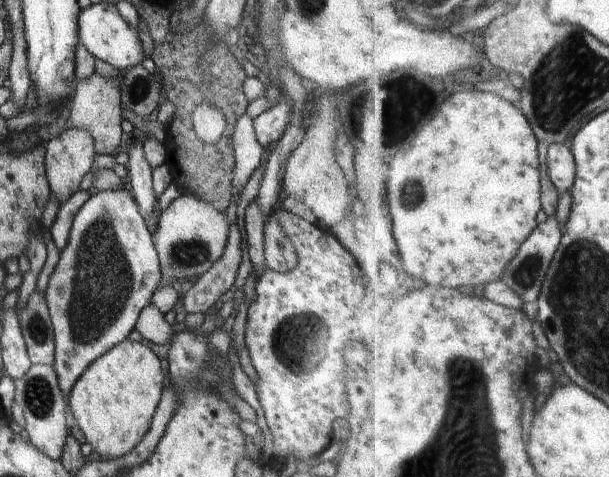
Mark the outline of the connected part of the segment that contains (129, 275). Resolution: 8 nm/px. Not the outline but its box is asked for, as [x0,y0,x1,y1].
[45,187,160,399]

